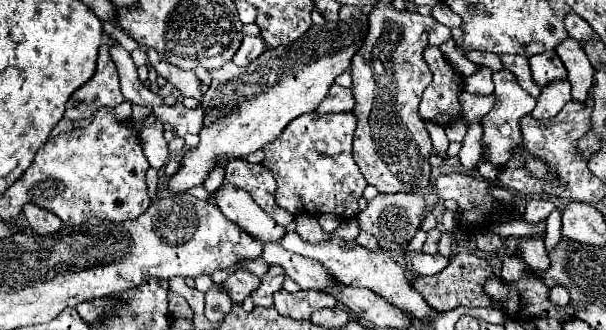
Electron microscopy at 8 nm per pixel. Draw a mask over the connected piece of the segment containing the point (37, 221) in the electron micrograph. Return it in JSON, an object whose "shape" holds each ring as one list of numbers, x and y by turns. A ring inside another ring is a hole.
{"shape":[[28,203,24,209,24,215,32,227,34,233,38,235,50,235,50,233,56,233,60,227,62,227,62,219,58,219,54,213,38,207,38,205,32,205]]}

